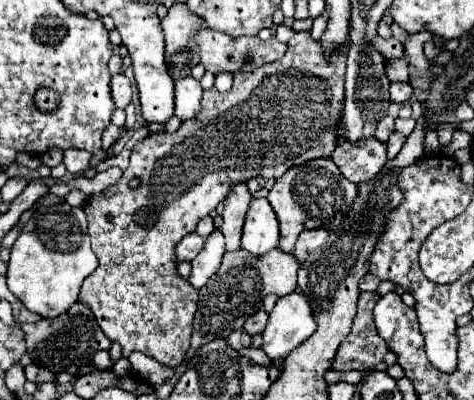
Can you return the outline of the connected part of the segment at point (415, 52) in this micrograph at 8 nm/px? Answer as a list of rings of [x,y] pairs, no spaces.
[[[420,31],[420,33],[408,33],[406,41],[404,41],[404,57],[406,61],[420,69],[420,71],[428,71],[430,69],[430,61],[424,55],[424,43],[430,41],[432,35],[428,31]]]

